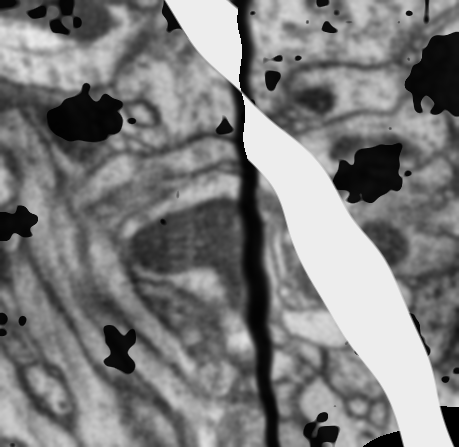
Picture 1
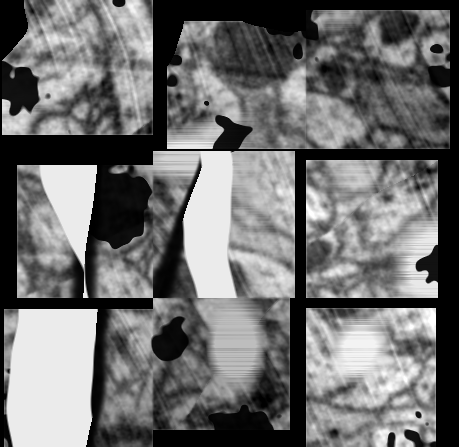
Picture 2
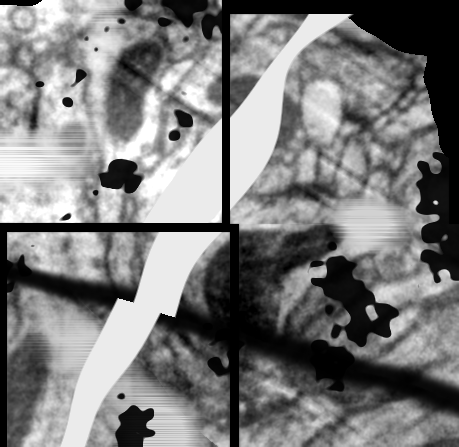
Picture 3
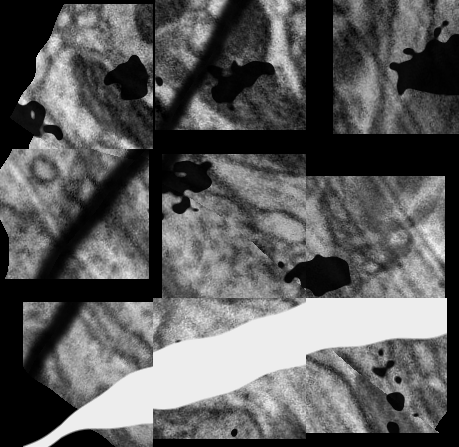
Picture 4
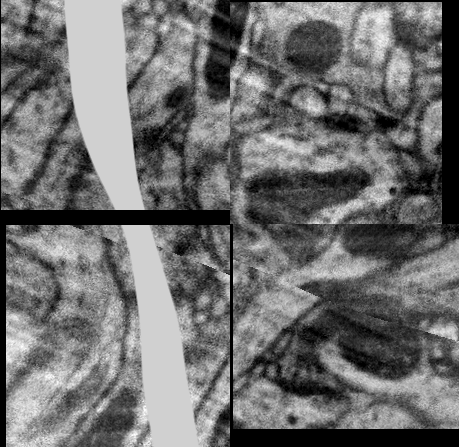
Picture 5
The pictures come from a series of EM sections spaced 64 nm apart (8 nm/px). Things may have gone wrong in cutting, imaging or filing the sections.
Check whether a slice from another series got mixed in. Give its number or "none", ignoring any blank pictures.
2

